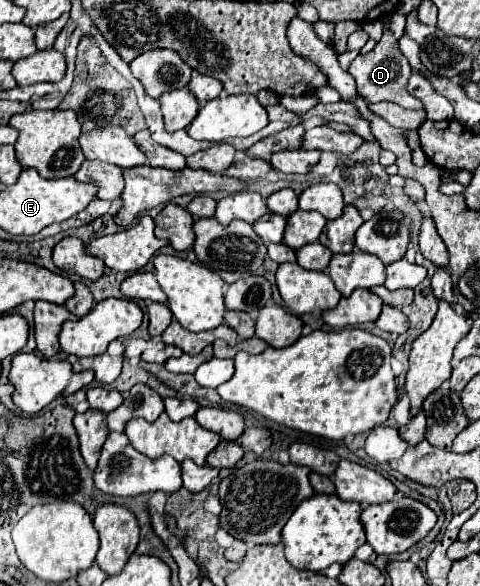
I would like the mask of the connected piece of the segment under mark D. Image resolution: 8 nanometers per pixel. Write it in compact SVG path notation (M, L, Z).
M387 30L383 34L383 38L377 42L377 46L367 52L367 54L359 54L351 68L349 68L349 74L355 78L357 82L357 92L359 96L363 96L369 104L371 102L381 102L381 100L389 100L389 102L395 102L403 108L411 108L411 110L424 110L424 105L421 104L421 100L409 96L405 84L409 82L409 74L411 74L411 66L407 62L407 58L403 56L403 52L399 50L399 44L397 40L393 38L393 34Z

